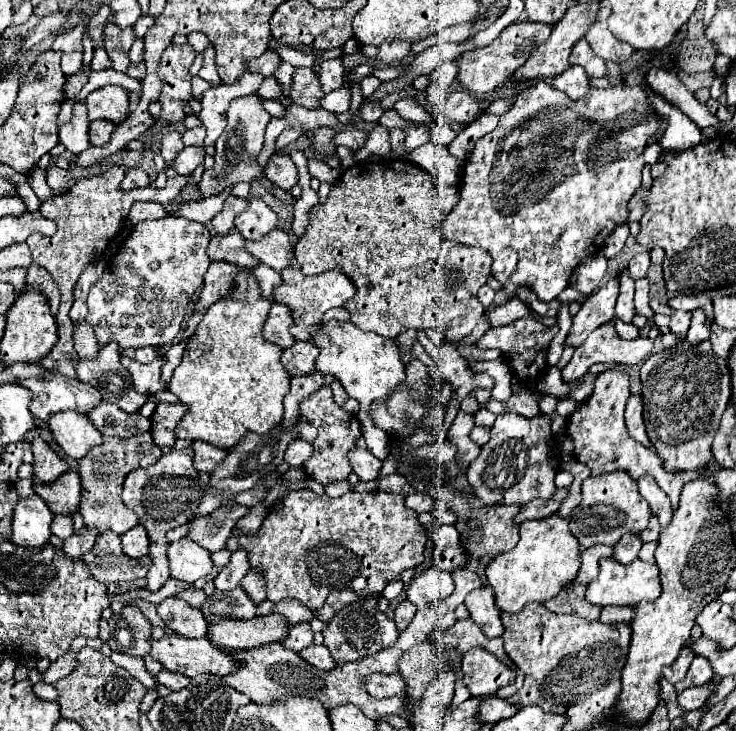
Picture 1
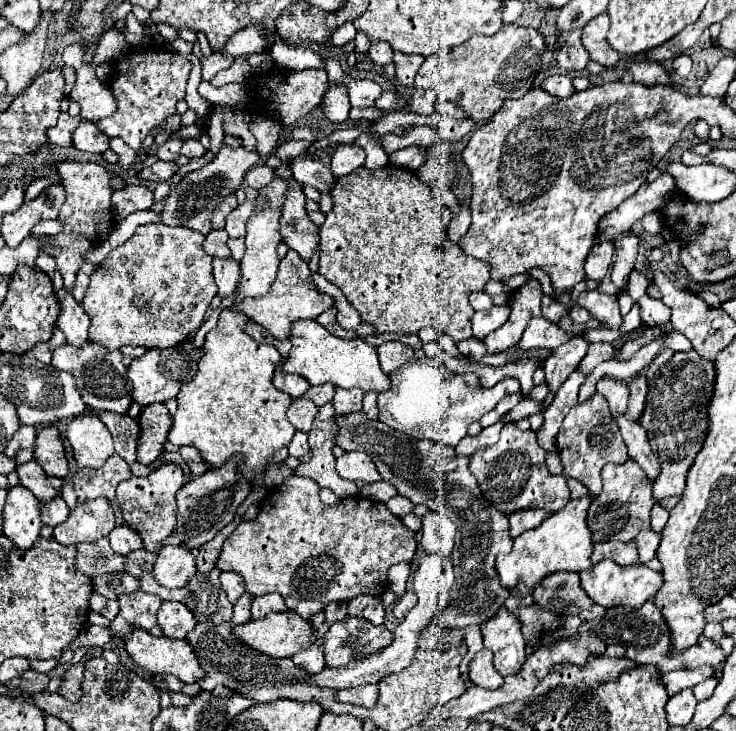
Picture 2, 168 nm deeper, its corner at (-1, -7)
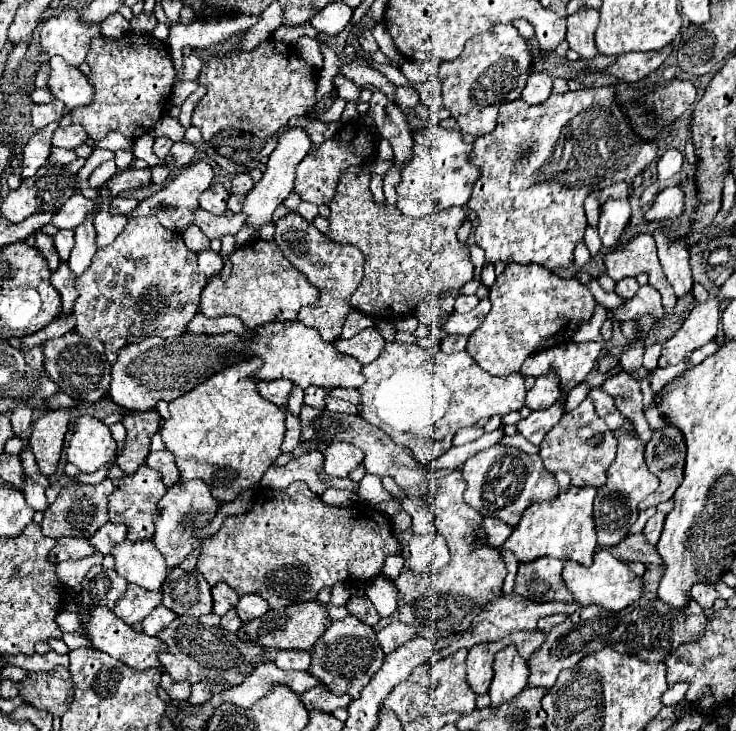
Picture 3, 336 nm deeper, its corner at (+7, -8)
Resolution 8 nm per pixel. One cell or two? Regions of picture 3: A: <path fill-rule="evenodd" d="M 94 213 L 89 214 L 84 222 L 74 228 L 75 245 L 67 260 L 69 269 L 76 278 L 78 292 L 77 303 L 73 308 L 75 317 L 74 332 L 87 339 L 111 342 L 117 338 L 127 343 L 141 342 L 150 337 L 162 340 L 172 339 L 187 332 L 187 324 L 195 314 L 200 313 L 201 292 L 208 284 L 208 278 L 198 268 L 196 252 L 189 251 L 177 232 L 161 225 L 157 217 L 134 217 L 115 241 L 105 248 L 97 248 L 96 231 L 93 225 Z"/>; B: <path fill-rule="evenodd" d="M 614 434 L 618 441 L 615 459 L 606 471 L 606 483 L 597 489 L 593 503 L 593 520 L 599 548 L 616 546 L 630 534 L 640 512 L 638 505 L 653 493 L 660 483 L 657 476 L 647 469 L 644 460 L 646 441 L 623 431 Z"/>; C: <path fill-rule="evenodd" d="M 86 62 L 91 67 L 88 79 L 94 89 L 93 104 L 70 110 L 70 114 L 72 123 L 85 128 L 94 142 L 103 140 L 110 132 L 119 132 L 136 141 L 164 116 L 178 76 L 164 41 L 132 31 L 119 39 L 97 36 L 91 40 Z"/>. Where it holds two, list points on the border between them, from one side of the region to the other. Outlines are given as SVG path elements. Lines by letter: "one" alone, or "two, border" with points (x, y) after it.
A: two, border (97, 248), (92, 256), (91, 263), (78, 278)
B: one
C: one

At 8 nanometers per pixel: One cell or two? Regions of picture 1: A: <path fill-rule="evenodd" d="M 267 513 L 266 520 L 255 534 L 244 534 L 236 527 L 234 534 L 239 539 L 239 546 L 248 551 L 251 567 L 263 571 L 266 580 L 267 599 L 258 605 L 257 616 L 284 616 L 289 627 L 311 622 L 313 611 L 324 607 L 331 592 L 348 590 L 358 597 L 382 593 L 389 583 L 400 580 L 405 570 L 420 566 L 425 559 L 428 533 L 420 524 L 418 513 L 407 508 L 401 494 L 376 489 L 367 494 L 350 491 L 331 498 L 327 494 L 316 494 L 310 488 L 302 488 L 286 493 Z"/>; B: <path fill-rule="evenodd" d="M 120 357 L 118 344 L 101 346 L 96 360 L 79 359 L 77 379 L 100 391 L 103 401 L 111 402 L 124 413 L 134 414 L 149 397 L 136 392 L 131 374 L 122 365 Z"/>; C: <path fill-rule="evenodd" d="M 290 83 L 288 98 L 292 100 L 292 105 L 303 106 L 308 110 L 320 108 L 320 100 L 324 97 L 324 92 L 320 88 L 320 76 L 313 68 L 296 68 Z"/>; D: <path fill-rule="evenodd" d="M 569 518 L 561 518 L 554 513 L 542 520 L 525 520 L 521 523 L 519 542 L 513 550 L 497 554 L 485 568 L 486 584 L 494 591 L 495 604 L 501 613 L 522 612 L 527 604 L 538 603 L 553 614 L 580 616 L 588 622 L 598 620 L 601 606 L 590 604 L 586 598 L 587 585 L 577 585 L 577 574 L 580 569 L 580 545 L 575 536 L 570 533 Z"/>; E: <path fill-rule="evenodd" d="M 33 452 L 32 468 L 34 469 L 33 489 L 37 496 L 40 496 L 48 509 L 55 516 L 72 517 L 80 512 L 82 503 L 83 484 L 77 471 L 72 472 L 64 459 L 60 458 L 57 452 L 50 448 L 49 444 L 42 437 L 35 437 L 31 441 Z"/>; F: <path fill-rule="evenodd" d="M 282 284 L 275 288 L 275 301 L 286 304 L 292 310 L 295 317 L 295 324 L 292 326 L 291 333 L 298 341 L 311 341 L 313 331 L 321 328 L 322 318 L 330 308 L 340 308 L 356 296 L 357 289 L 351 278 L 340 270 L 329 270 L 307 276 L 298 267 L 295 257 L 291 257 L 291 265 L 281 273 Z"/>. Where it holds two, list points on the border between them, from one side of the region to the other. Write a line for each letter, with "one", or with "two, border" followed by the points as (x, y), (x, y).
A: two, border (267, 599), (272, 601), (288, 598), (297, 599), (312, 611)
B: one
C: one
D: two, border (575, 584), (569, 583), (562, 587), (543, 605)
E: two, border (67, 469), (50, 483), (41, 483), (36, 478), (33, 479)
F: one

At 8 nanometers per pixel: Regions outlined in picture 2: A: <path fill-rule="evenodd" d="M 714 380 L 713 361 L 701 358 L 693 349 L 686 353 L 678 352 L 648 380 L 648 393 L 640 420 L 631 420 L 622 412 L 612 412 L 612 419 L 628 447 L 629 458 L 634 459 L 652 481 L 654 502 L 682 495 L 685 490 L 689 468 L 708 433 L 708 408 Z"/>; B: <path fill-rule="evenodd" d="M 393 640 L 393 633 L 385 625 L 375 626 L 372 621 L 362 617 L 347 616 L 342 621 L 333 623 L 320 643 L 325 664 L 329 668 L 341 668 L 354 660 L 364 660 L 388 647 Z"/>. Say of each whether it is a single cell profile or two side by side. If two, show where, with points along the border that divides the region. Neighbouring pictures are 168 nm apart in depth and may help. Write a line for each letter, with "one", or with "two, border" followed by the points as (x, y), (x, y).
A: two, border (640, 420), (639, 424), (646, 433), (650, 449), (658, 463), (659, 470), (653, 482)
B: one

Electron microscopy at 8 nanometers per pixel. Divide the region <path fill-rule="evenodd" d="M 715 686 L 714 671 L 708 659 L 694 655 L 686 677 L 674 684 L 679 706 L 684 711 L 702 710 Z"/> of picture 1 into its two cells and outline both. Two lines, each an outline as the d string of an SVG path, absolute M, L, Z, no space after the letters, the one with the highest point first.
M694 655L690 667L688 667L686 677L674 684L677 694L681 694L686 688L701 686L709 680L715 680L714 671L708 659L704 656Z
M709 680L701 686L686 688L681 694L677 694L678 704L684 711L702 710L704 703L715 690L715 680Z

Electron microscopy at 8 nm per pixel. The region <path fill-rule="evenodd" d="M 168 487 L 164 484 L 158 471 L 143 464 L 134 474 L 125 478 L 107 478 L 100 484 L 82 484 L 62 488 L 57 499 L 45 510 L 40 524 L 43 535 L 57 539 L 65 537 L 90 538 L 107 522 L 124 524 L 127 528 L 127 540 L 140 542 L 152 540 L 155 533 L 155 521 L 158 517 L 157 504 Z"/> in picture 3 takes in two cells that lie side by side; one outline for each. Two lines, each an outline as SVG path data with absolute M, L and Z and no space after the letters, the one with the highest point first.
M143 464L134 474L125 478L113 478L113 492L108 496L108 513L110 522L124 524L127 528L127 540L129 542L140 542L152 540L155 533L155 521L158 517L157 504L168 490L158 471Z
M107 478L100 484L82 484L62 488L57 499L45 510L40 524L43 535L57 539L65 537L90 538L99 528L110 522L108 513L108 496L113 492L112 480Z

